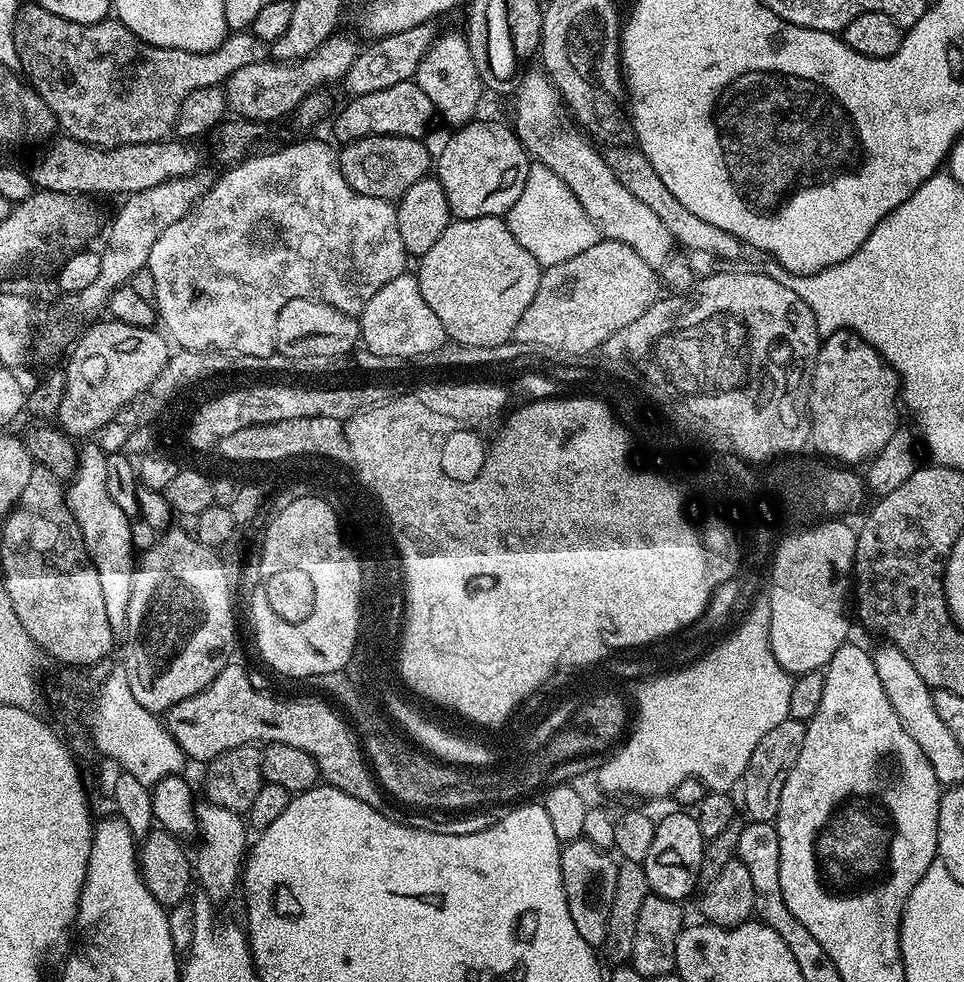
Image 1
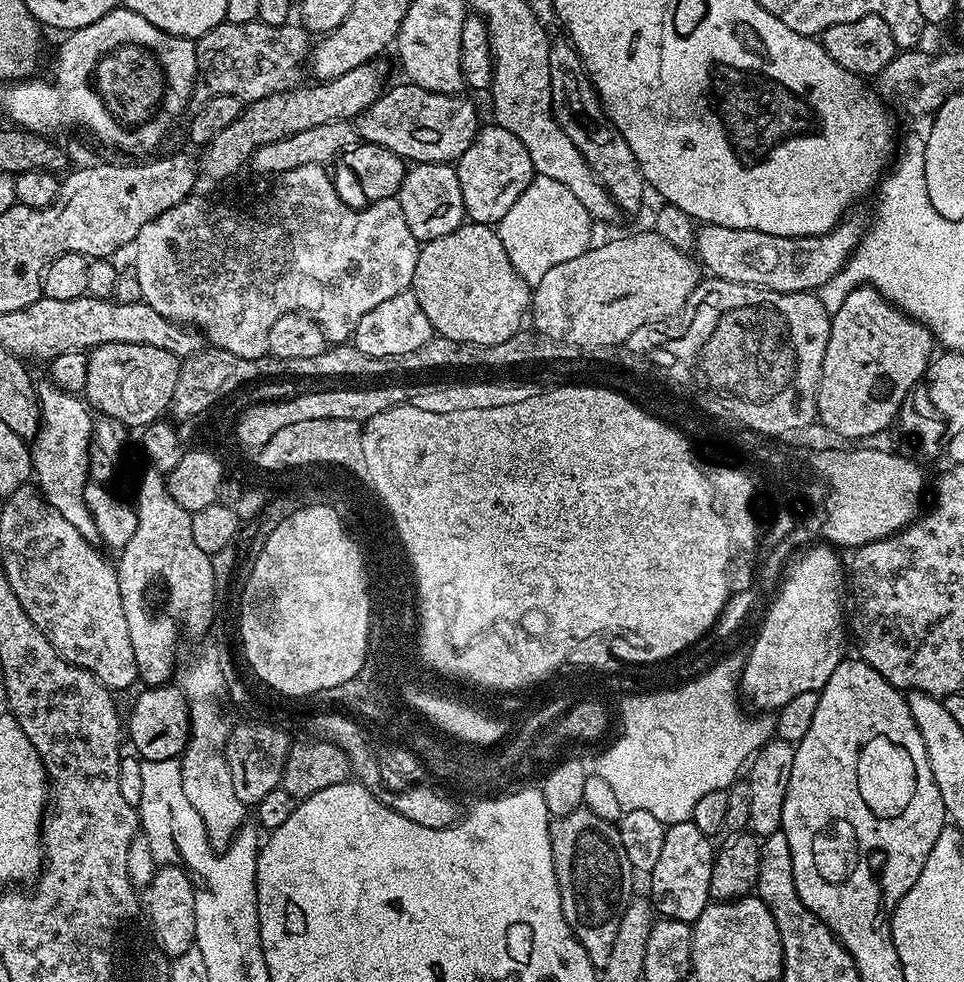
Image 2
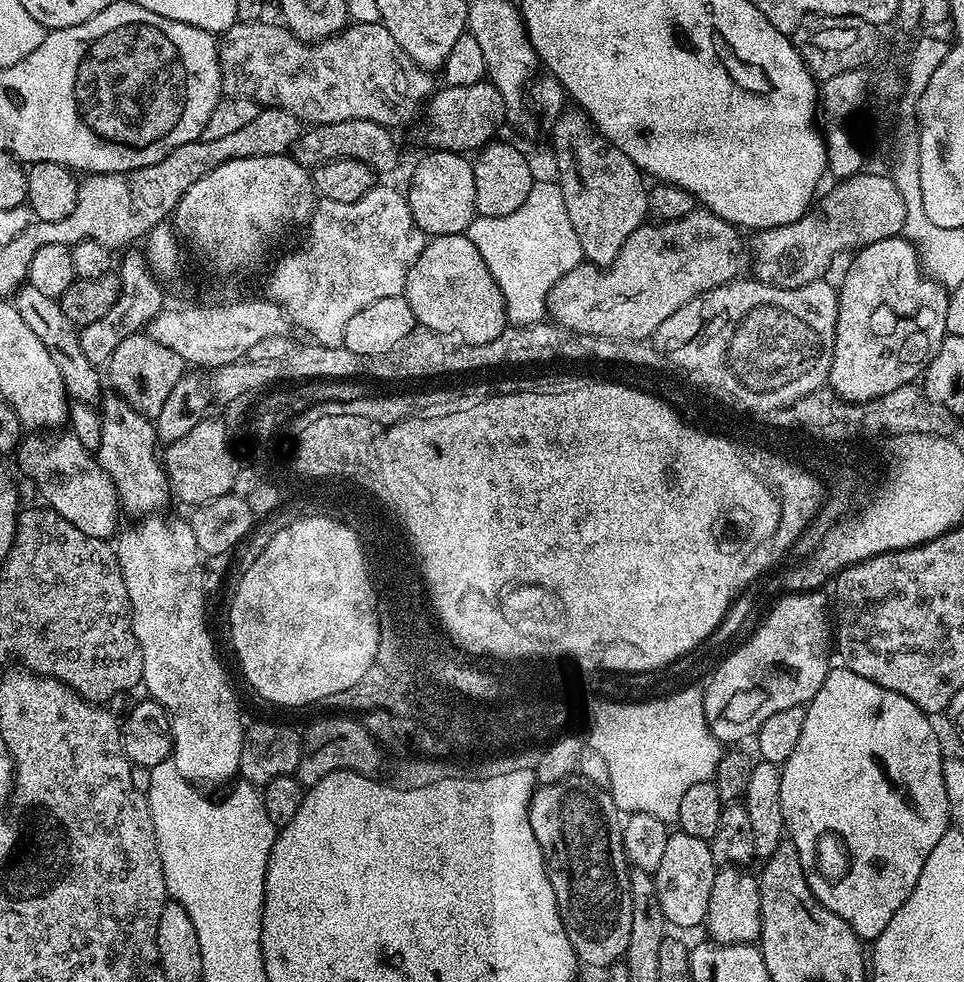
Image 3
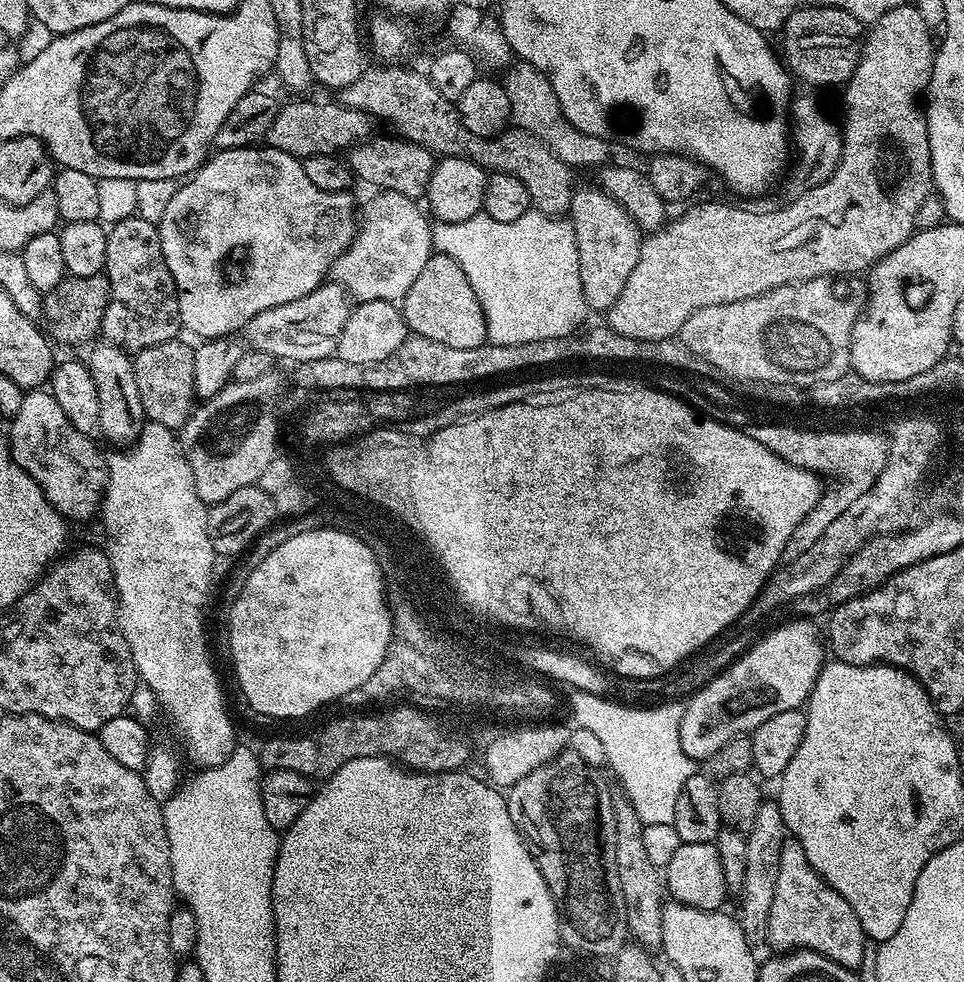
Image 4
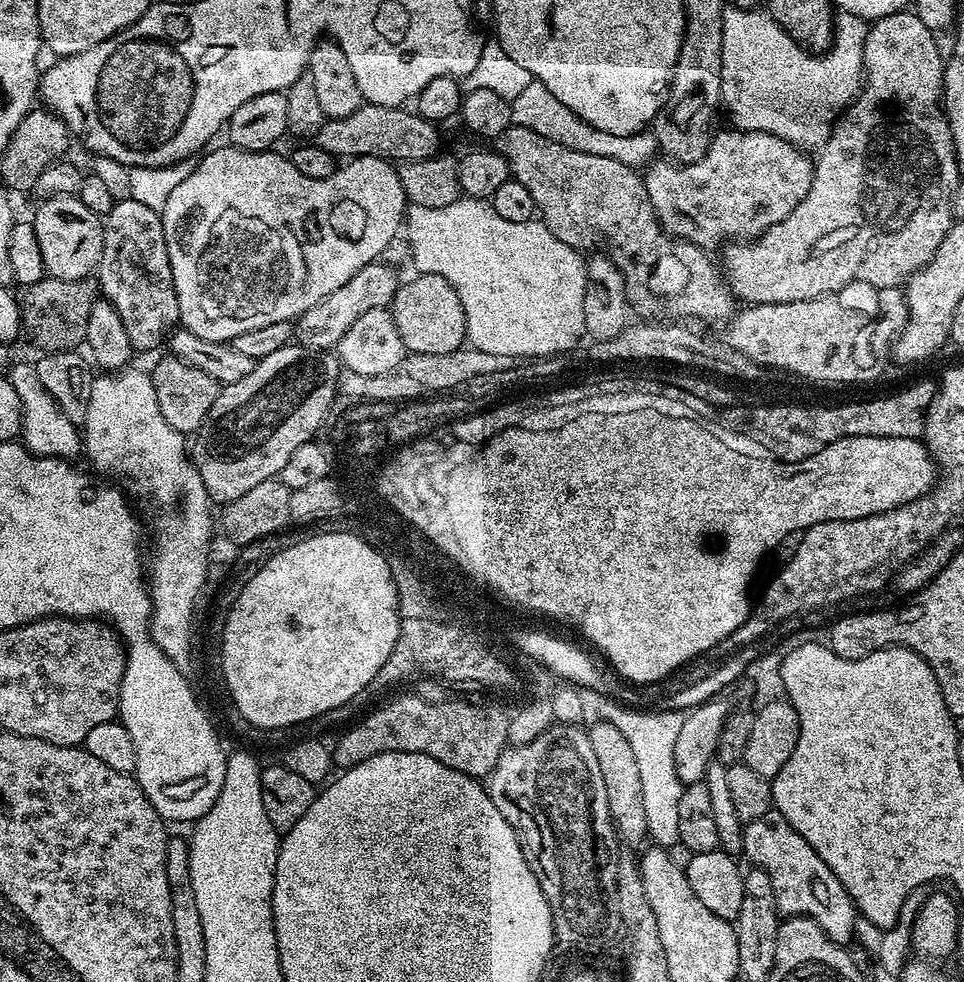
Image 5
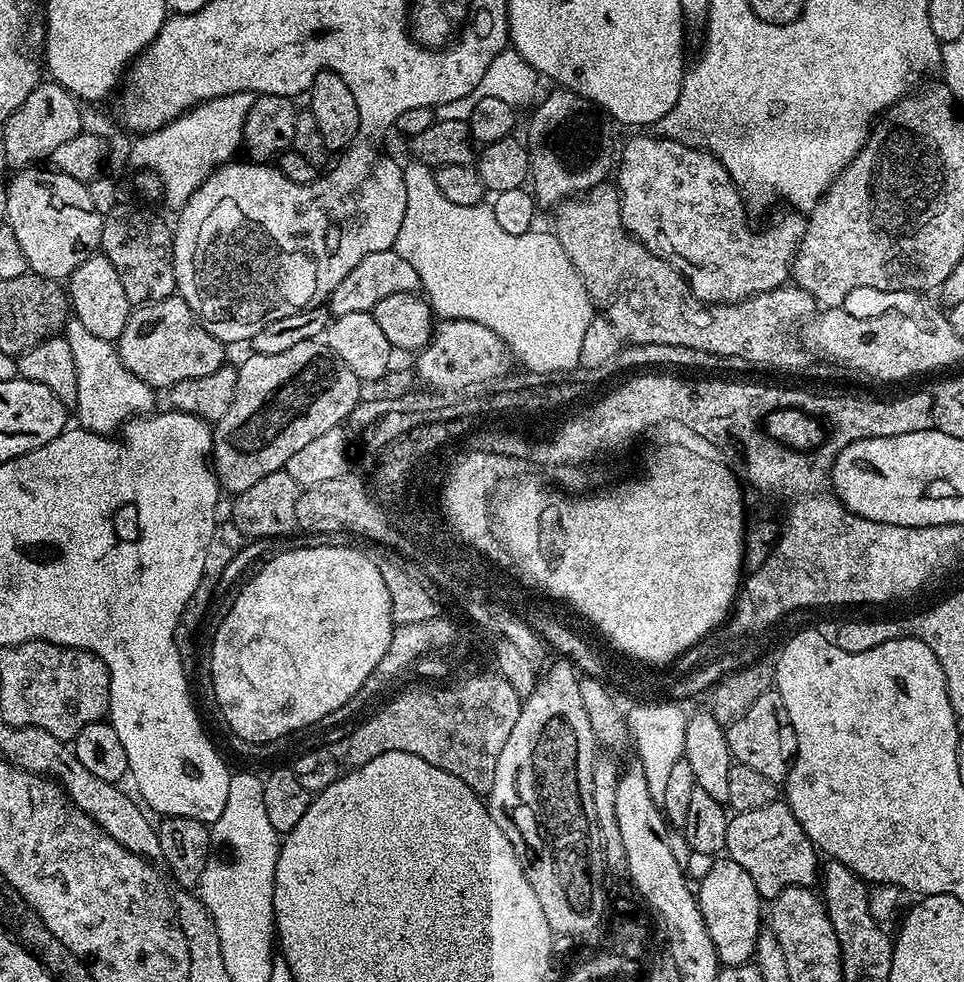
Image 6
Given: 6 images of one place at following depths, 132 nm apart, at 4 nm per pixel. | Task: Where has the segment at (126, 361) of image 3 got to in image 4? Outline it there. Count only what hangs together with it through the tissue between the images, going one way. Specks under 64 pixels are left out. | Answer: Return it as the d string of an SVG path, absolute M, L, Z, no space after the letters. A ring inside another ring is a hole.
M180 338L161 345L142 349L134 356L134 378L138 378L138 394L142 398L144 415L151 423L173 430L183 429L194 411L194 348L183 344Z

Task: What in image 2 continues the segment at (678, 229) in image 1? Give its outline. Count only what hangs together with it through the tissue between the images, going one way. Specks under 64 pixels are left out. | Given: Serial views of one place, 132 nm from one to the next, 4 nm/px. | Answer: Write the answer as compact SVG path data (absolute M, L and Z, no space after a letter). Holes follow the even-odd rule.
M851 218L841 220L821 236L775 236L762 234L762 230L738 230L730 226L714 224L697 227L694 252L703 271L709 277L726 282L749 284L755 288L769 288L772 292L812 292L840 272L848 257L852 255L852 251L860 244L860 238L865 231L865 221L851 220Z

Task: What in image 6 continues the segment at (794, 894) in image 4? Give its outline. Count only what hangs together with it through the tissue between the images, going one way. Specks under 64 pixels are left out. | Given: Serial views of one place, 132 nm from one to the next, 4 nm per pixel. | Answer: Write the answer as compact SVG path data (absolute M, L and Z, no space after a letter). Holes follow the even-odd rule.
M779 799L770 806L758 806L758 810L735 813L728 821L726 842L727 859L738 862L746 874L750 874L758 894L771 902L787 888L812 888L818 880L818 849L802 830L798 818Z

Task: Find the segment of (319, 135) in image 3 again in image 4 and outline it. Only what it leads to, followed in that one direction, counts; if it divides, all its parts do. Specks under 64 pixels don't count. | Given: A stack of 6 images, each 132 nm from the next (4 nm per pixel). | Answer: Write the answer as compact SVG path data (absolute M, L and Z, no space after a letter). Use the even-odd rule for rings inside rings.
M395 134L387 135L373 135L348 149L346 159L352 168L353 177L357 181L365 180L366 183L373 184L373 189L406 194L412 200L419 201L428 191L430 174L434 170L437 157L430 150L426 150L426 146L401 140Z

